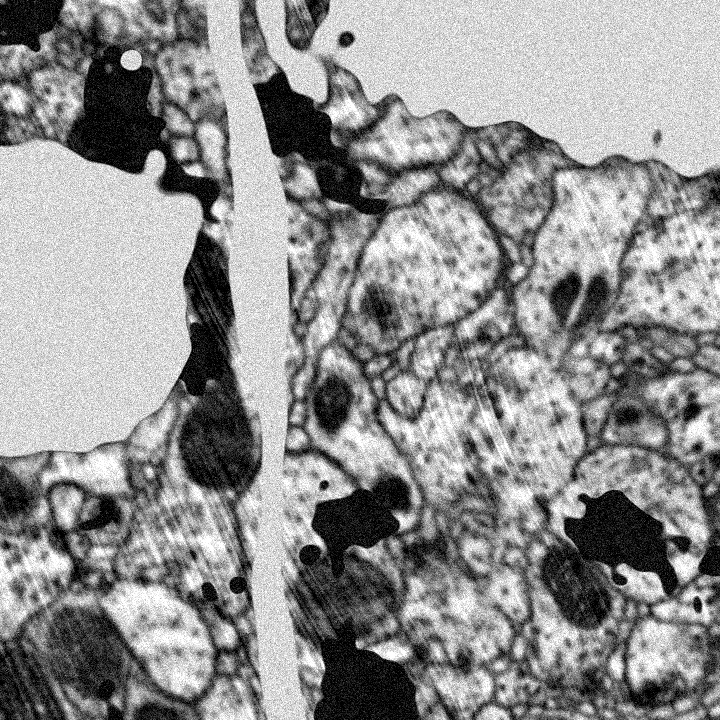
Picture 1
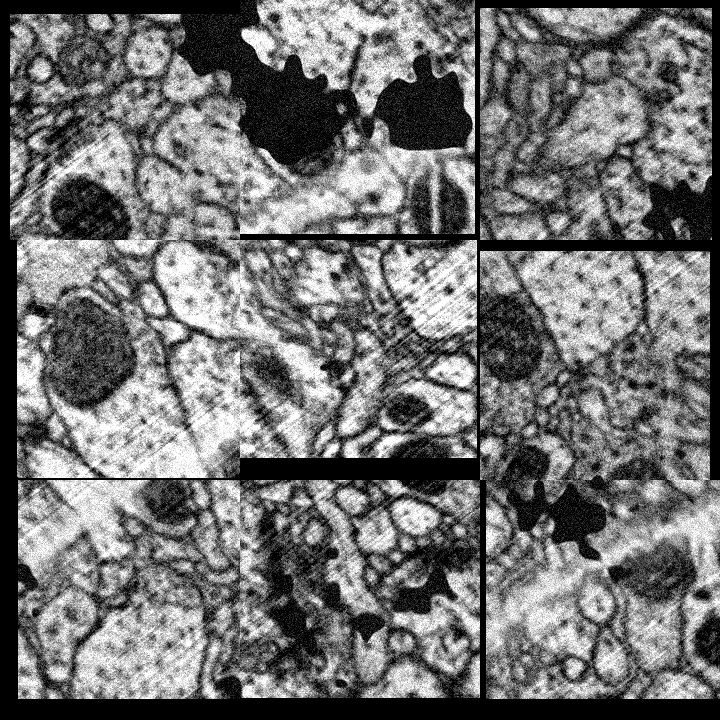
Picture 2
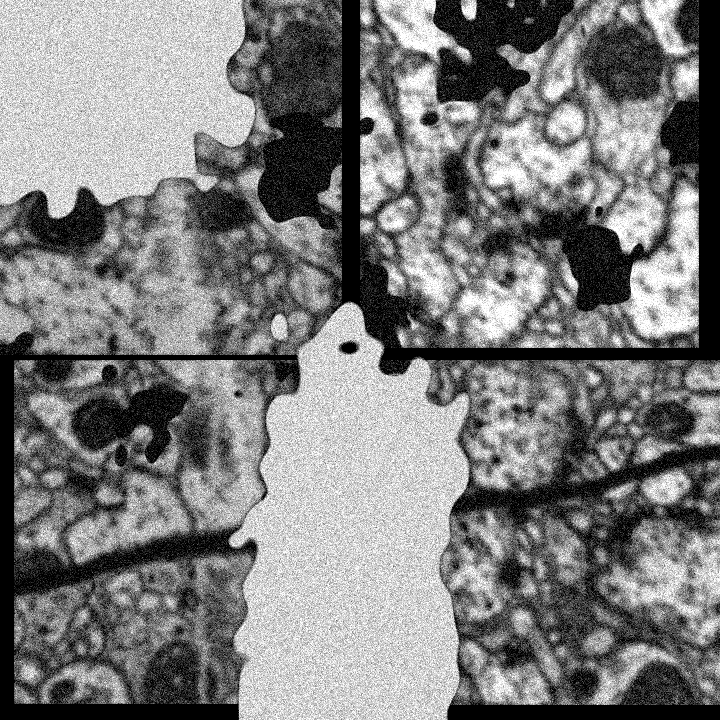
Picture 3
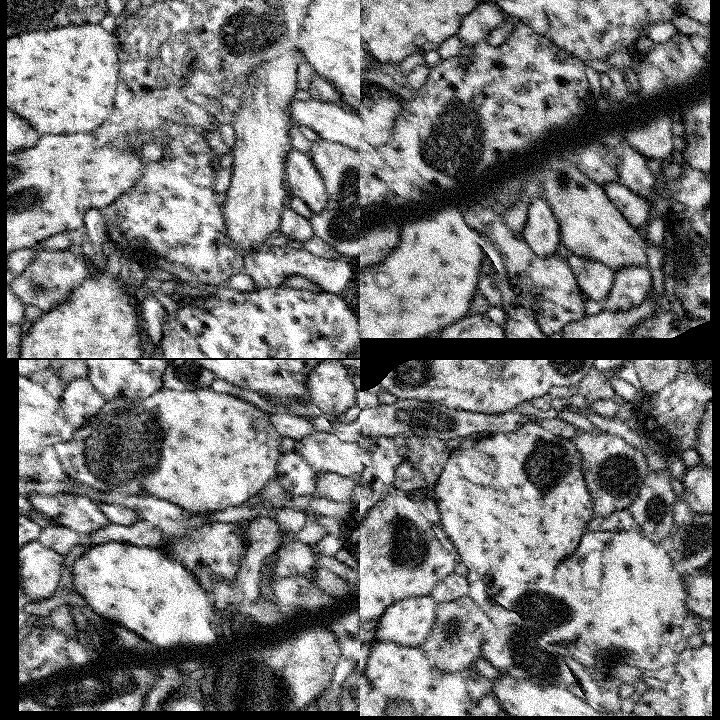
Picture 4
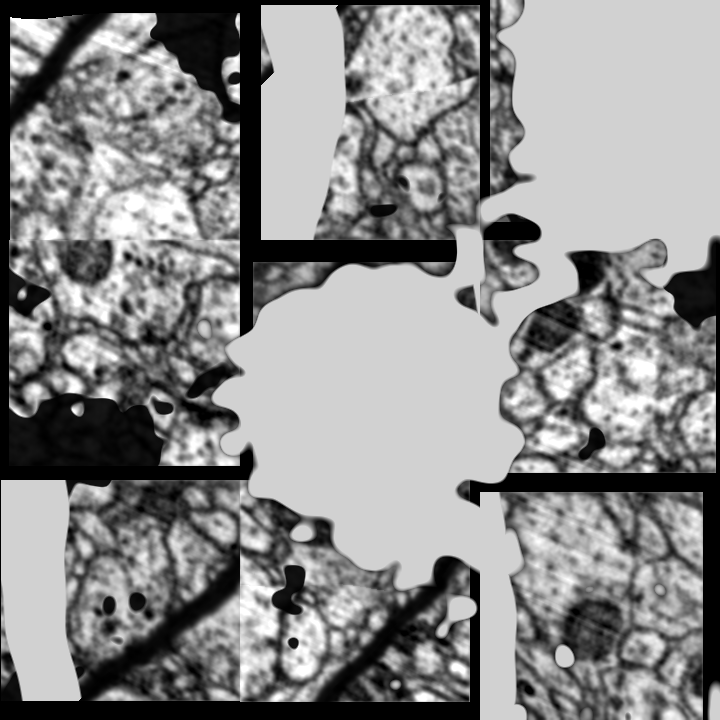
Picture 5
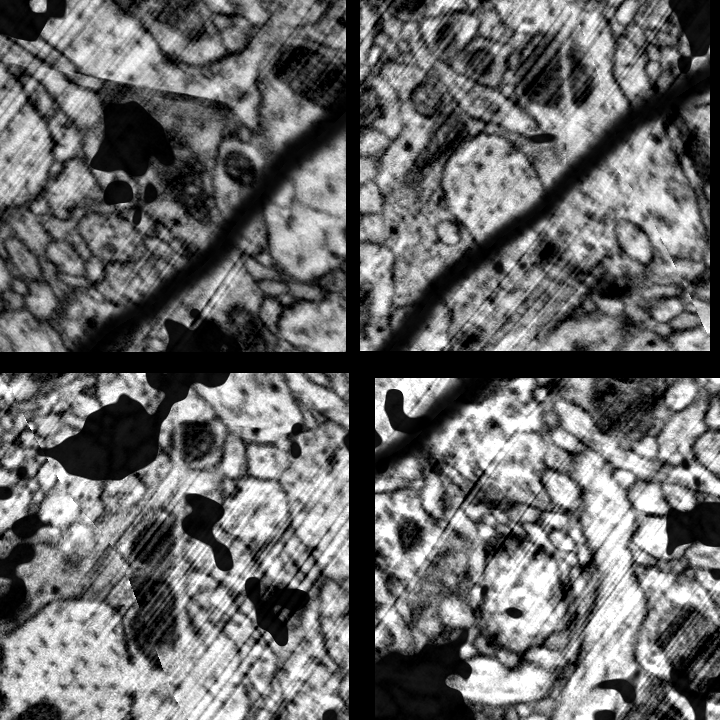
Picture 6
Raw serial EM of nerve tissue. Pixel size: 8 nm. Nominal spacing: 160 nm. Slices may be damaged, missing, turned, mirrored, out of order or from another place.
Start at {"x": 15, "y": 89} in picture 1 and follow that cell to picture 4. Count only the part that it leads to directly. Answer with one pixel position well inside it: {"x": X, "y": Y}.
{"x": 635, "y": 173}

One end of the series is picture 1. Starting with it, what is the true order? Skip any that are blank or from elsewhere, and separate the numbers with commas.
1, 2, 3, 4, 5, 6

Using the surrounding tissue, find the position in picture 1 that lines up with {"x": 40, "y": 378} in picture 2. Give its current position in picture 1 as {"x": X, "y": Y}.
{"x": 401, "y": 598}

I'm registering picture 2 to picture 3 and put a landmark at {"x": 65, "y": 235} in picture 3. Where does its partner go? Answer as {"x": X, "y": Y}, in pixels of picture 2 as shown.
{"x": 80, "y": 221}

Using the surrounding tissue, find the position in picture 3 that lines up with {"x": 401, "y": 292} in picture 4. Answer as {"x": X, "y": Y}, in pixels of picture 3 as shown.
{"x": 687, "y": 232}

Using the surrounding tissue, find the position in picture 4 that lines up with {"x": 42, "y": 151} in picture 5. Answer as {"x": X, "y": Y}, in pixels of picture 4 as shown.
{"x": 170, "y": 155}

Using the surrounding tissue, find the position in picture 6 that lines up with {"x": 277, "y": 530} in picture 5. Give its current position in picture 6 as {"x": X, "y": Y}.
{"x": 258, "y": 327}

